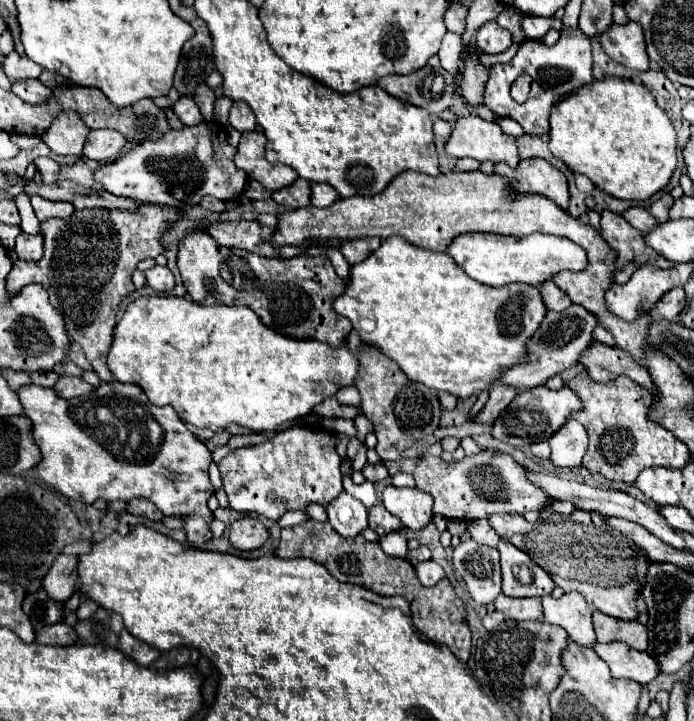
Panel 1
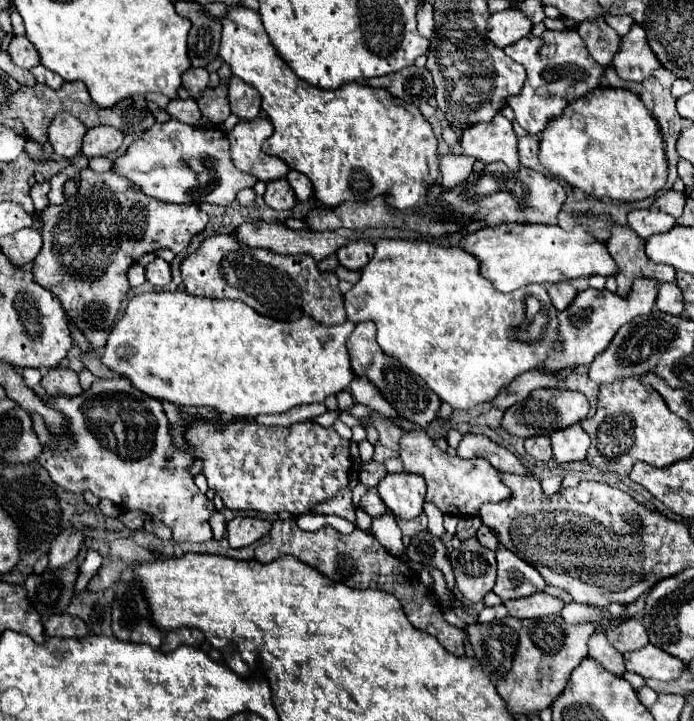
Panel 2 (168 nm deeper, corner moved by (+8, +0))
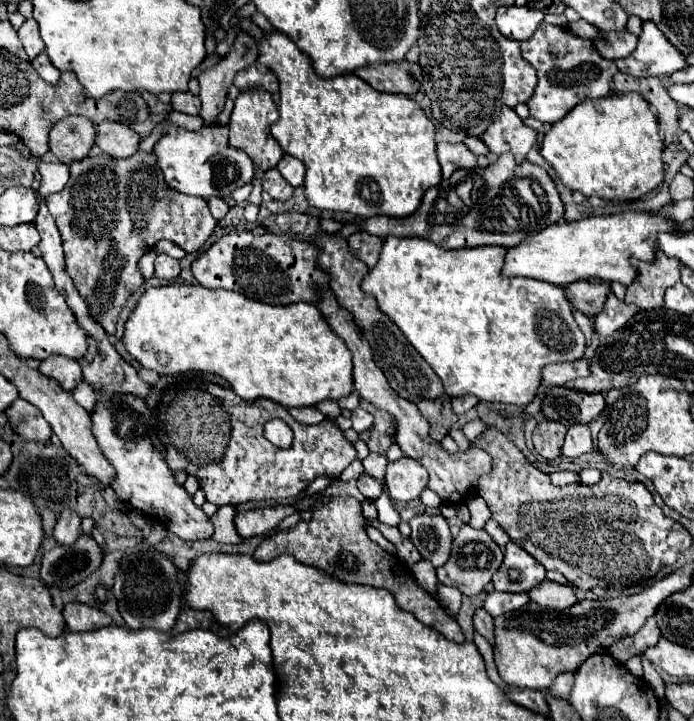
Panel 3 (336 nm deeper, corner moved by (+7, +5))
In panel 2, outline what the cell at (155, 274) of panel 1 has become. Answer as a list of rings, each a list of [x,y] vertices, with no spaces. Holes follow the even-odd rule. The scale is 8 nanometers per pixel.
[[[155,258],[147,268],[145,268],[145,278],[151,286],[155,288],[165,288],[171,282],[171,268],[169,262]]]

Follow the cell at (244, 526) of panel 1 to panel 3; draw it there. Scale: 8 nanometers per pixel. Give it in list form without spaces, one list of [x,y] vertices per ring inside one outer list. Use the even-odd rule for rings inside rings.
[[[302,503],[298,505],[276,505],[276,507],[262,507],[262,509],[250,509],[250,511],[238,511],[236,513],[236,529],[238,533],[246,537],[264,535],[266,531],[274,529],[284,517],[292,515],[294,511],[302,511]]]

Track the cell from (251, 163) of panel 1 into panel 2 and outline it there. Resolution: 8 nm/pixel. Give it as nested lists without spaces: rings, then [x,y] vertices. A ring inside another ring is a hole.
[[[255,118],[251,122],[239,122],[231,132],[231,160],[233,164],[253,174],[261,182],[271,182],[275,178],[285,178],[289,166],[277,156],[267,156],[261,152],[263,140],[273,134],[273,126],[267,118]]]

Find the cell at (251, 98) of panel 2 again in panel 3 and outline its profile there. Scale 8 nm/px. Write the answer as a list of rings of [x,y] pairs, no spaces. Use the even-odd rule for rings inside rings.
[[[252,63],[250,67],[246,67],[246,69],[242,69],[242,71],[236,73],[234,85],[238,89],[250,89],[250,87],[262,85],[270,93],[276,93],[278,91],[276,75],[266,65],[256,65],[256,63]]]

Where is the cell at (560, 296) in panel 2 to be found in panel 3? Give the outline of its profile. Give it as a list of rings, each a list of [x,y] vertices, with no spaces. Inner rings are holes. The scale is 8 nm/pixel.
[[[578,281],[572,285],[566,285],[566,295],[570,303],[580,309],[582,313],[594,317],[604,307],[604,301],[612,293],[610,283],[590,283],[590,281]]]

